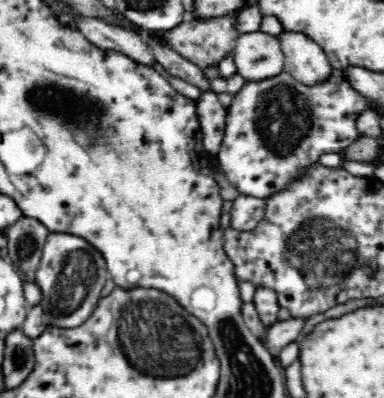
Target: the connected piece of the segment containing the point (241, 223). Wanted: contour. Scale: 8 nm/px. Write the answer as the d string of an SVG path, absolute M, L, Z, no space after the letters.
M240 195L234 201L230 214L230 227L238 232L247 232L262 220L264 199Z

